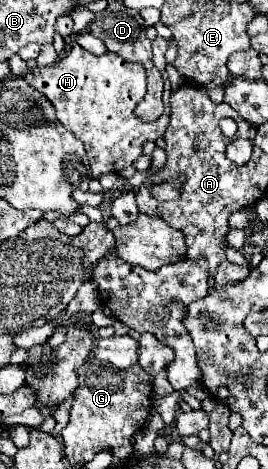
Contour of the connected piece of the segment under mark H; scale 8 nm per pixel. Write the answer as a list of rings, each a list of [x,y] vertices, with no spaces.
[[[155,37],[153,65],[161,71],[161,77],[165,81],[165,111],[153,123],[143,123],[133,115],[135,105],[145,97],[147,69],[141,63],[125,63],[119,55],[111,51],[103,55],[93,55],[75,43],[71,51],[57,59],[51,67],[37,67],[25,75],[25,81],[53,103],[59,123],[63,123],[63,127],[67,127],[85,145],[93,179],[99,179],[103,173],[119,175],[125,167],[133,165],[141,157],[141,147],[145,141],[157,141],[163,137],[163,131],[169,123],[171,95],[171,85],[165,73],[165,51],[167,41],[163,37]]]

